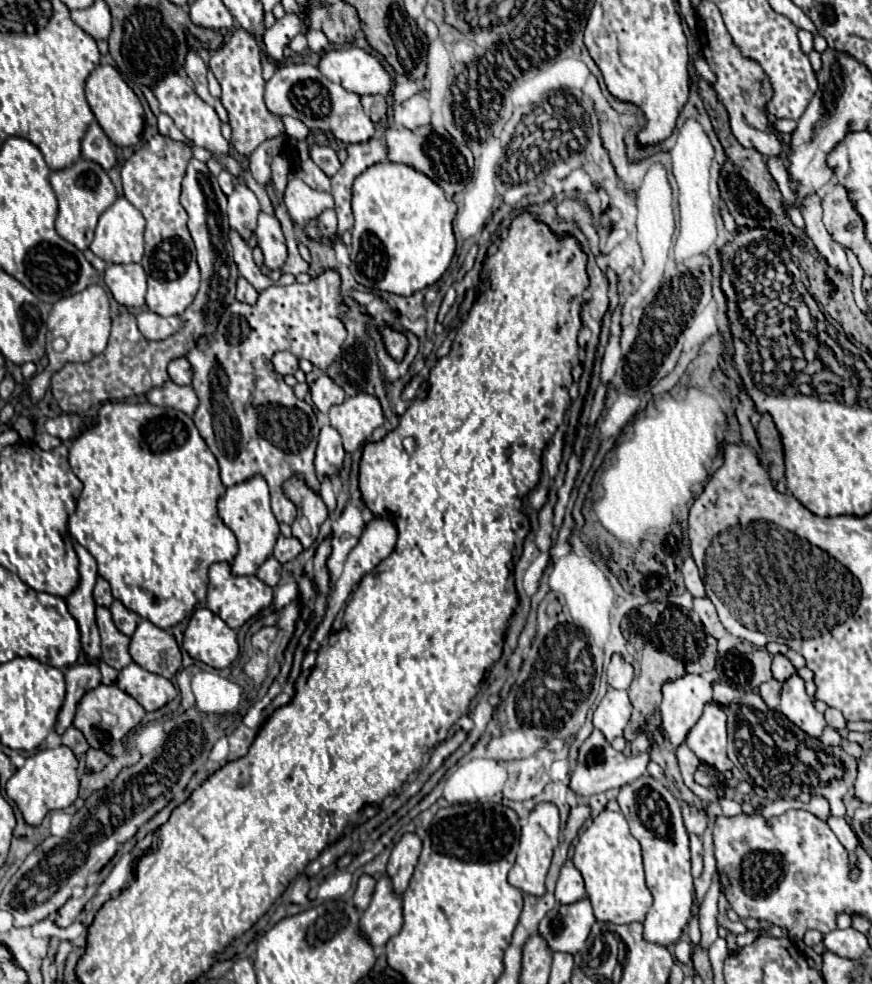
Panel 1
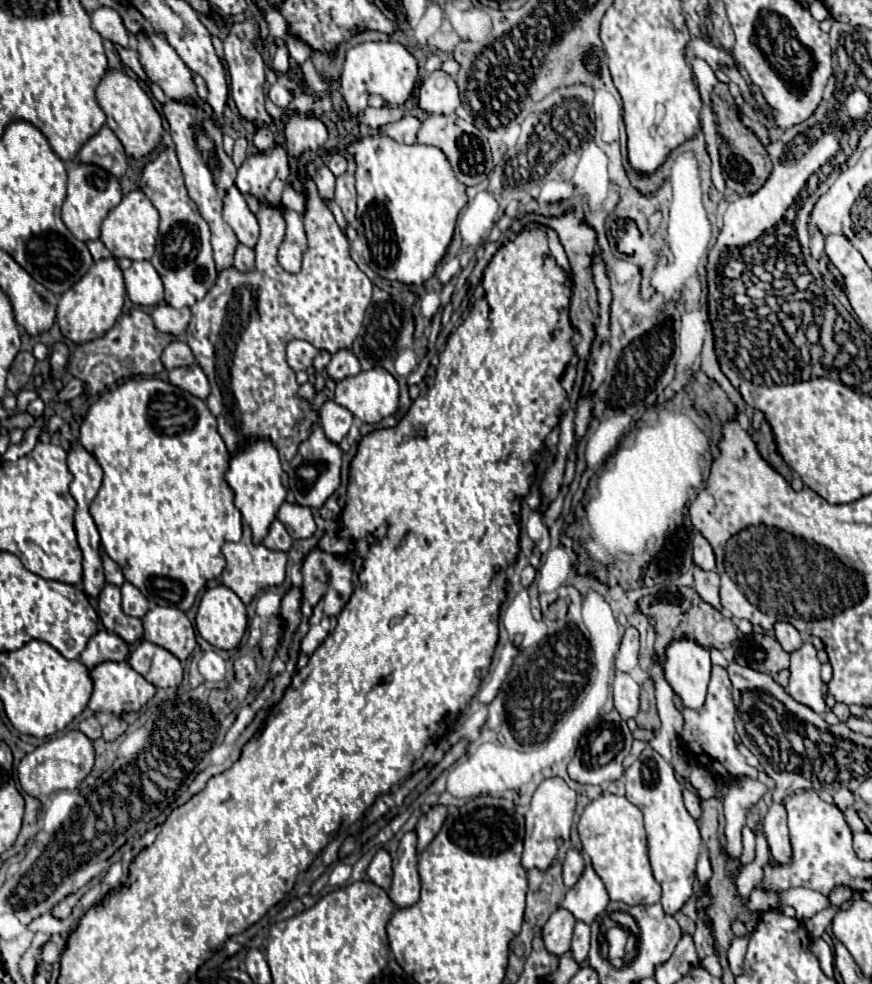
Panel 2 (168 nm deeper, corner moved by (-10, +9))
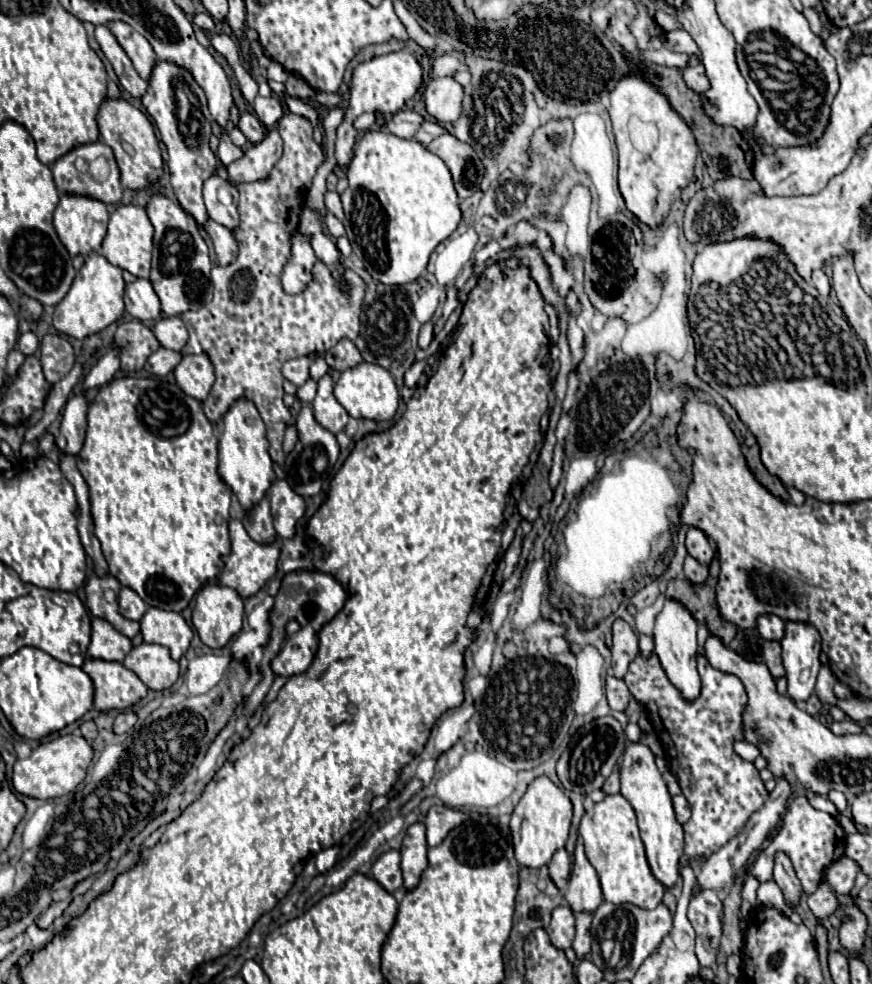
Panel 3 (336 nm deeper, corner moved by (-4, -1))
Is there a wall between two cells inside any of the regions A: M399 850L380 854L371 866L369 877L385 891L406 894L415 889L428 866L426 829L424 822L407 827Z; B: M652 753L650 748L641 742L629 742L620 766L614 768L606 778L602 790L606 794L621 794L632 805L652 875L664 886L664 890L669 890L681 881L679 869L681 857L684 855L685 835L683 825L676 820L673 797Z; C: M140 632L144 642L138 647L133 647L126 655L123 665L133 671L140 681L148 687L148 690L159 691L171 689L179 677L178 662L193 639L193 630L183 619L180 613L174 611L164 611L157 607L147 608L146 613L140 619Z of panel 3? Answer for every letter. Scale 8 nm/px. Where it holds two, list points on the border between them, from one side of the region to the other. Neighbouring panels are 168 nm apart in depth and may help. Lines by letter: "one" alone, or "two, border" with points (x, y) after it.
A: two, border (399, 850), (399, 869), (402, 879), (400, 890)
B: two, border (618, 766), (619, 780), (621, 793)
C: two, border (143, 642), (161, 644), (177, 662)

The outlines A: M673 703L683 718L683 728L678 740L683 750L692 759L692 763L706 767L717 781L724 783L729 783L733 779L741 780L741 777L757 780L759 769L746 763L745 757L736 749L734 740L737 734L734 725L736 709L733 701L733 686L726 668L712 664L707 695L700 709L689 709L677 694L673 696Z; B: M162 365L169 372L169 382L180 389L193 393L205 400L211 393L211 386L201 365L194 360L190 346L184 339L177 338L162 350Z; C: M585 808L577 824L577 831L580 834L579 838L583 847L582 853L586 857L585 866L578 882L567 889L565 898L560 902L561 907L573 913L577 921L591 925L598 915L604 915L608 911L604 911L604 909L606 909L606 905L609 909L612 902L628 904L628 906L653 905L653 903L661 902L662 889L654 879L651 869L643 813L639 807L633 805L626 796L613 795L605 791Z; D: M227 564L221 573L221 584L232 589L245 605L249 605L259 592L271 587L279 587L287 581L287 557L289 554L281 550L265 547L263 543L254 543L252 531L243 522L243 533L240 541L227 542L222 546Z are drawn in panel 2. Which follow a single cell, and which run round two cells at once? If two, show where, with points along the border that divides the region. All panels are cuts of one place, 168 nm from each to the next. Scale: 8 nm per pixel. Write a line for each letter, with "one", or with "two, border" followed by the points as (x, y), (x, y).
A: one
B: two, border (195, 362), (176, 366), (168, 371)
C: two, border (586, 859), (589, 860), (595, 873), (601, 879), (611, 902)
D: one

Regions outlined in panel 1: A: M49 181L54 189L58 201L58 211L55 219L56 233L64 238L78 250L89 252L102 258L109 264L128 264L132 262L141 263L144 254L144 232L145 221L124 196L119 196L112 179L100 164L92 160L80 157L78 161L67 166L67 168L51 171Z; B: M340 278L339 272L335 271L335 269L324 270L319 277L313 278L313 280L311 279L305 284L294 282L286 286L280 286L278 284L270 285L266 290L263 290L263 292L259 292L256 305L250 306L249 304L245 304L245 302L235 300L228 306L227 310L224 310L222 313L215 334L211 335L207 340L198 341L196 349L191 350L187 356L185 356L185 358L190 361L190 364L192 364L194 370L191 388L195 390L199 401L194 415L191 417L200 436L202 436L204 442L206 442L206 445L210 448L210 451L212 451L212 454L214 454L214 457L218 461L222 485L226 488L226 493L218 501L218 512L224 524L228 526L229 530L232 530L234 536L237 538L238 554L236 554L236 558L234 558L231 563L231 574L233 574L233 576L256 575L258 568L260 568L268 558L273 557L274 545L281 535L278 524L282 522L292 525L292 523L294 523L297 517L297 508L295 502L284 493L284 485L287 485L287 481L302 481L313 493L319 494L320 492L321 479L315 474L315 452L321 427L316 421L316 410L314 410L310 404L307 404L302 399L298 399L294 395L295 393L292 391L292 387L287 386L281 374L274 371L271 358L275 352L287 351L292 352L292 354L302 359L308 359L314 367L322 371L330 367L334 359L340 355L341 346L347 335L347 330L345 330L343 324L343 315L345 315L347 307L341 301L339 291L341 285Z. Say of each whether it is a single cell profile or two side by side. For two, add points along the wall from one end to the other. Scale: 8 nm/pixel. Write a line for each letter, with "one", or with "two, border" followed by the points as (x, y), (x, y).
A: two, border (119, 197), (97, 219), (94, 235), (88, 249)
B: two, border (226, 488), (246, 481), (252, 476), (262, 476), (268, 486), (271, 512), (279, 522)

